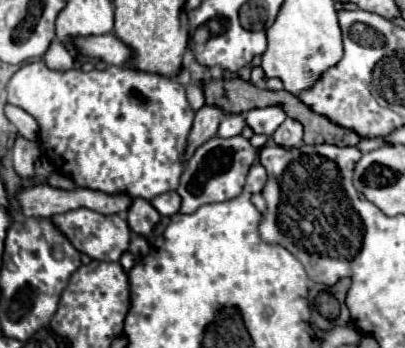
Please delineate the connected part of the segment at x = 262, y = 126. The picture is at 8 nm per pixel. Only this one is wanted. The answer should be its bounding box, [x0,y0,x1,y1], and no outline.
[247,107,285,137]

